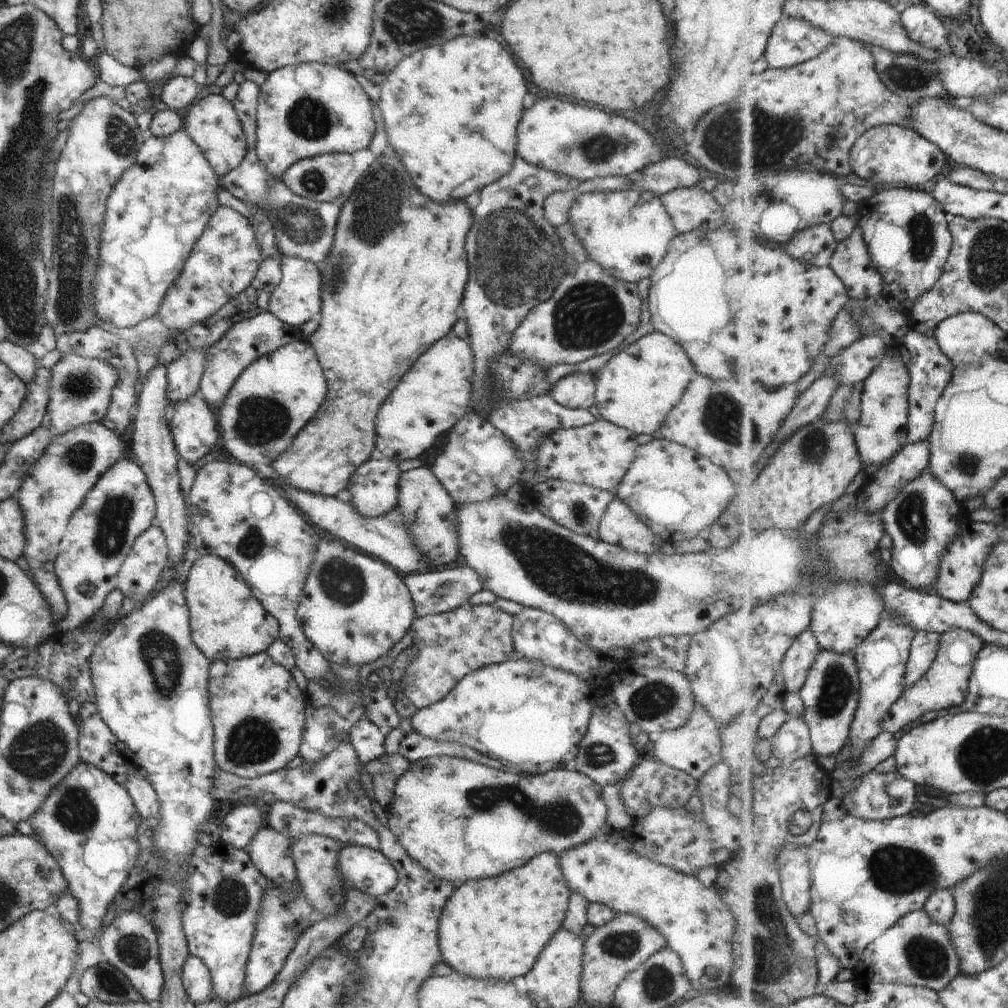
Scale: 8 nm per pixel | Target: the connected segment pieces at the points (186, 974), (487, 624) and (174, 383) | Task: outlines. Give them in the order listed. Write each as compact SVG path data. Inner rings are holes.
M190 955L183 966L182 984L190 1000L207 1003L217 998L208 968L201 958Z
M464 603L455 609L438 614L428 614L412 623L411 646L416 646L416 653L408 661L402 681L402 689L408 700L418 709L440 702L467 674L479 668L502 664L514 657L514 646L511 637L514 617L495 604L471 605Z
M189 348L168 364L166 394L170 404L176 404L188 396L198 395L199 383L206 366L206 351Z

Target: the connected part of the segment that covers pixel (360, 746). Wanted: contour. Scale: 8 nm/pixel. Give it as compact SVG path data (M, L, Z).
M360 719L352 726L349 735L349 742L357 752L362 766L385 754L385 734L370 720Z

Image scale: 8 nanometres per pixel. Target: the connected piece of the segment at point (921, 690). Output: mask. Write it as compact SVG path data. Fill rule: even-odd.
M954 628L950 632L944 632L941 635L941 650L936 664L932 666L932 670L928 672L926 678L914 686L909 686L900 701L896 702L892 711L888 712L883 723L883 731L898 734L900 730L914 724L916 720L920 720L928 712L948 710L948 708L965 704L969 696L972 672L975 668L974 663L984 646L984 640L970 630Z

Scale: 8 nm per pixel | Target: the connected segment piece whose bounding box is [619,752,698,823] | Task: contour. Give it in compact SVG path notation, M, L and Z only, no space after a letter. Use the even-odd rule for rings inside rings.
M645 752L641 754L636 766L631 768L628 776L619 783L619 793L631 822L636 823L638 819L648 816L654 807L675 809L688 806L688 800L697 790L697 781L687 772L672 768Z

